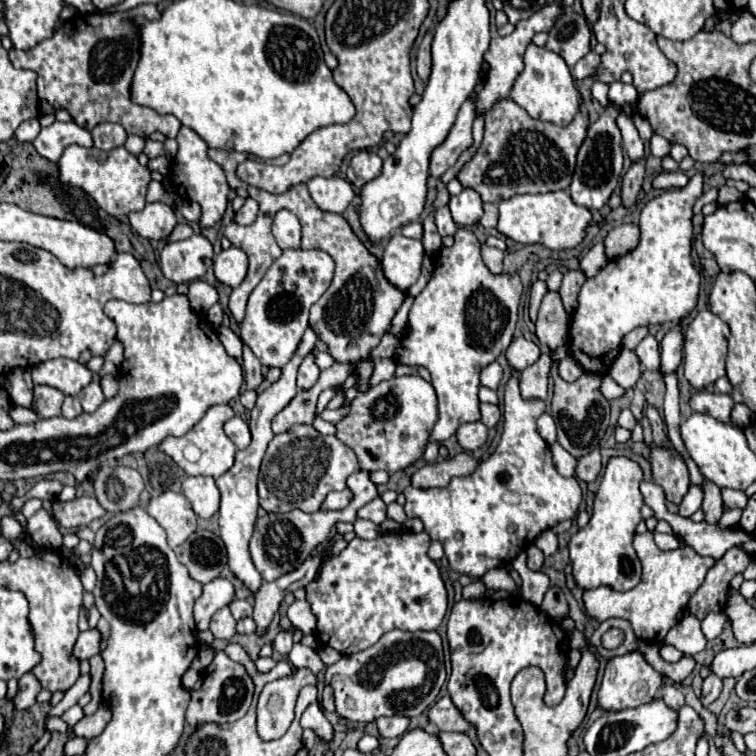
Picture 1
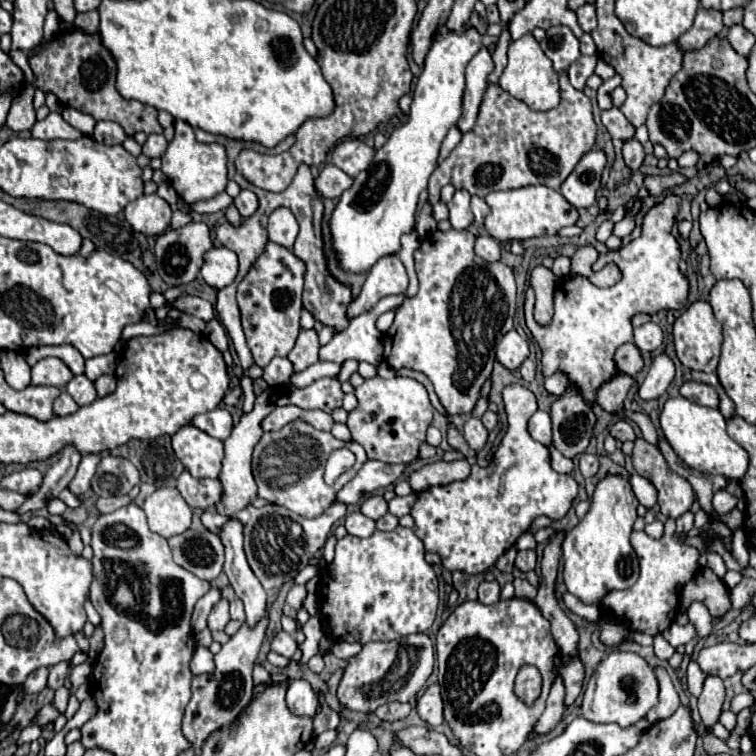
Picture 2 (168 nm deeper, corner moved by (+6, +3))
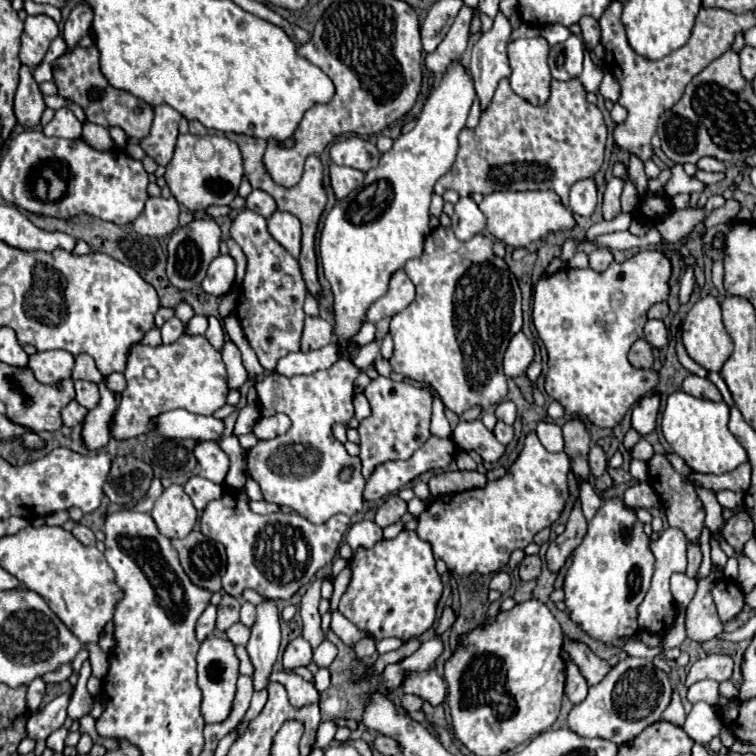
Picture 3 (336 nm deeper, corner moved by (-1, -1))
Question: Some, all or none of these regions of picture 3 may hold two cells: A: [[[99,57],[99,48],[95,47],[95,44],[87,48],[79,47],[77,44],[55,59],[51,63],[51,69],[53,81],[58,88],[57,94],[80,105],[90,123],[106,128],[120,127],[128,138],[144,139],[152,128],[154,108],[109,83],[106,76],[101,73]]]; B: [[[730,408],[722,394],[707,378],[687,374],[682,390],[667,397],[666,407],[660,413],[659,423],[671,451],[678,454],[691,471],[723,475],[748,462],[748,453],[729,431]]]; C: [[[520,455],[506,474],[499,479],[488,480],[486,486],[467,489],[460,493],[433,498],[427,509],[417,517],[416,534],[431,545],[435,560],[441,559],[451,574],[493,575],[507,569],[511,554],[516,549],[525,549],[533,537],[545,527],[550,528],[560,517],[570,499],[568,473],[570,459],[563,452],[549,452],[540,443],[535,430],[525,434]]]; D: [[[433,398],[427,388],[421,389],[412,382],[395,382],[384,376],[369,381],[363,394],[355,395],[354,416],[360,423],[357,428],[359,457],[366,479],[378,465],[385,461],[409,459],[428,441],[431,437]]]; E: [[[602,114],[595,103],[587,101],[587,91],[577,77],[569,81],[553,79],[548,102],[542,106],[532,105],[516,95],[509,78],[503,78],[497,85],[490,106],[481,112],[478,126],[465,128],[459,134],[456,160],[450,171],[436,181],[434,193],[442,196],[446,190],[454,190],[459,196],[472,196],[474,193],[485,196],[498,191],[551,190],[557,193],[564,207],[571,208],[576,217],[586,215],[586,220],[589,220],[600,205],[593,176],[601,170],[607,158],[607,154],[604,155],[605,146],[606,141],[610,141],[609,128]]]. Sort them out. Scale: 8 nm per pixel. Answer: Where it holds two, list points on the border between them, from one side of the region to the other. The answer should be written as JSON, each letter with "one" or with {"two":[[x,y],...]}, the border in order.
{"A":"one","B":{"two":[[682,390],[696,397],[716,402],[722,400]]},"C":"one","D":{"two":[[363,393],[370,412],[368,416],[359,421]]},"E":{"two":[[592,177],[579,179],[570,187],[568,193],[569,206]]}}

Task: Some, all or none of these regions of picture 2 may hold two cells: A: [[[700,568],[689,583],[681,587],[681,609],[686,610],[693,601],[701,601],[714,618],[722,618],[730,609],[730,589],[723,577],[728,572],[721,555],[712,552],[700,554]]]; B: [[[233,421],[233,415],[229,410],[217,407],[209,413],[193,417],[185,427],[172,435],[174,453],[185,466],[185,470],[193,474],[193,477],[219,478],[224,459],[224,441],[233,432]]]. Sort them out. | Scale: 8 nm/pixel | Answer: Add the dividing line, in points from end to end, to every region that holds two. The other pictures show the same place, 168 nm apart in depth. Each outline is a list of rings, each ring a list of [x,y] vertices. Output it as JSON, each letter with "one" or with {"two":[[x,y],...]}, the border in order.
{"A":{"two":[[700,568],[707,566],[722,580]]},"B":{"two":[[188,424],[206,432],[223,442]]}}

